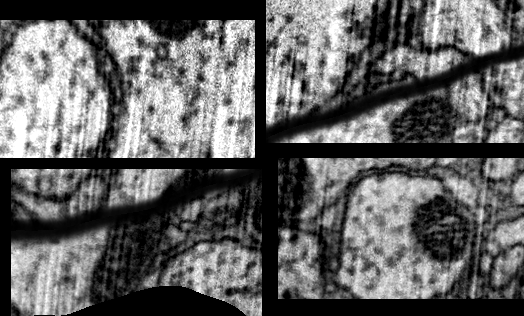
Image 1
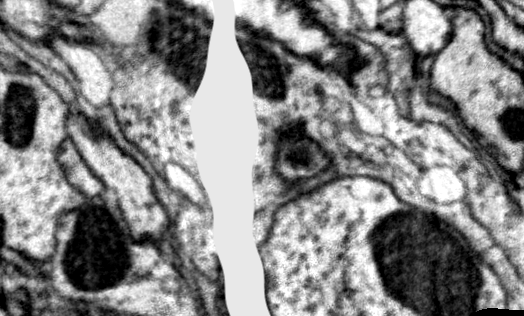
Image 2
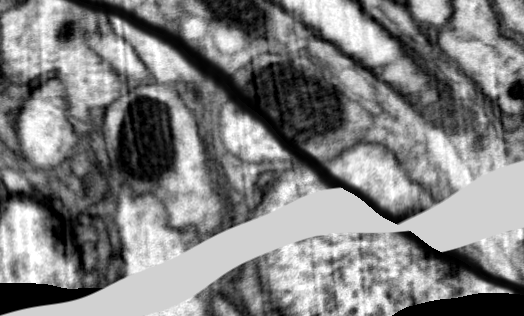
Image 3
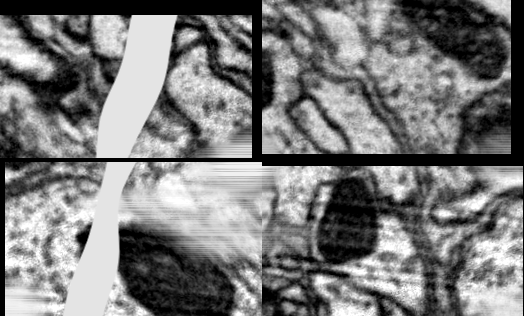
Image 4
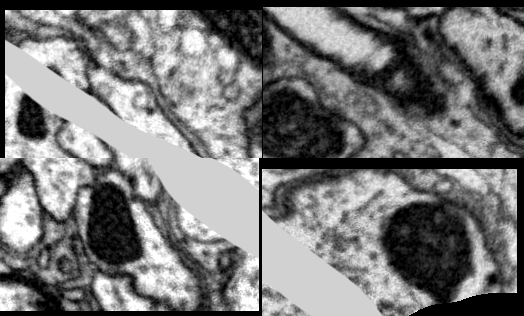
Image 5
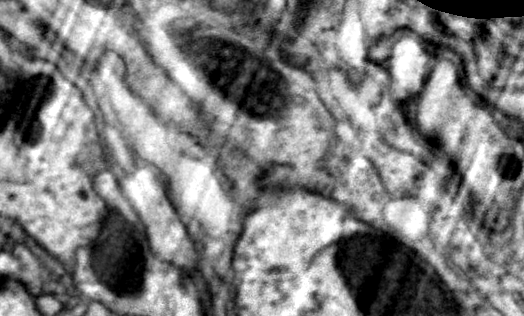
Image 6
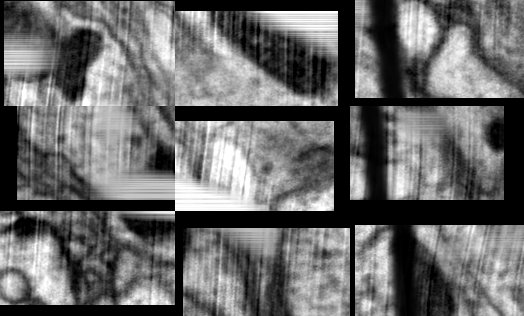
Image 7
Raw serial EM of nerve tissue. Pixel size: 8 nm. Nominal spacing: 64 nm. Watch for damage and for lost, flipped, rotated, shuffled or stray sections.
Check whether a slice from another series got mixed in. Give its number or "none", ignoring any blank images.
1

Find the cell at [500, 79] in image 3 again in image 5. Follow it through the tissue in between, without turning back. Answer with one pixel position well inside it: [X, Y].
[513, 65]

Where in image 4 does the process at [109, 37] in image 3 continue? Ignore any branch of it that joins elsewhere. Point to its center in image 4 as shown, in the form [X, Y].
[327, 137]

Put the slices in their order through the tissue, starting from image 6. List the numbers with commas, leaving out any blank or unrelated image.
6, 7, 2, 4, 5, 3

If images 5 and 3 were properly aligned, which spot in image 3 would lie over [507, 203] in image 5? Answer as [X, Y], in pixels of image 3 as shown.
[504, 252]

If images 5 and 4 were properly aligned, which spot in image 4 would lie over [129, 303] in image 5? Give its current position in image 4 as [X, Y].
[349, 296]

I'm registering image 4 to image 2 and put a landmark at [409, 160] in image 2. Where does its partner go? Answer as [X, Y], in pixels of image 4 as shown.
[144, 168]

